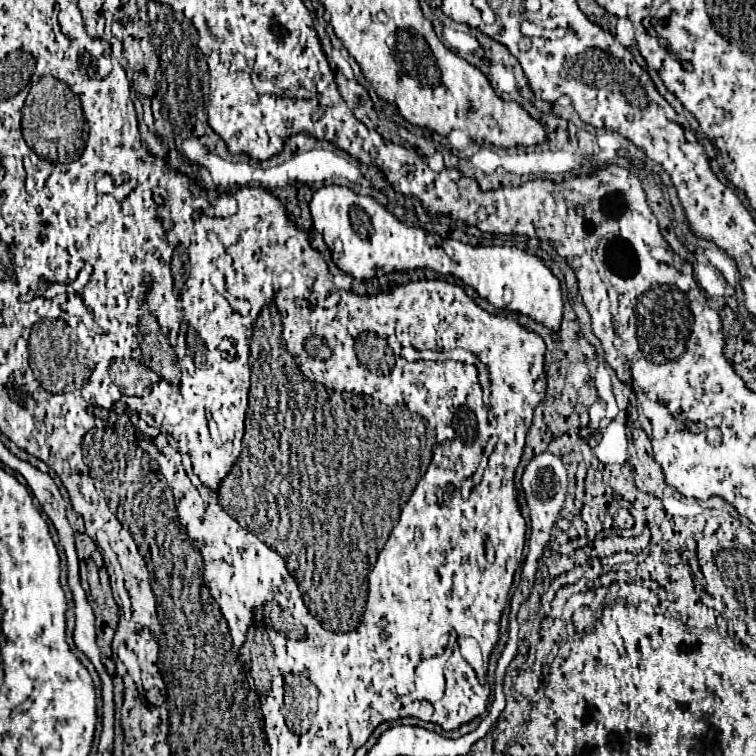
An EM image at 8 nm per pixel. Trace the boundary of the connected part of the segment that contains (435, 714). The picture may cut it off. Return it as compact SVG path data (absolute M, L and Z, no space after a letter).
M455 649L448 658L448 662L444 666L444 676L446 676L446 692L438 702L416 700L414 704L409 704L400 710L400 718L416 717L424 722L440 724L444 730L456 730L462 724L466 724L472 718L486 712L486 704L488 704L491 693L490 687L482 685L476 680L474 668L461 656L459 649Z

